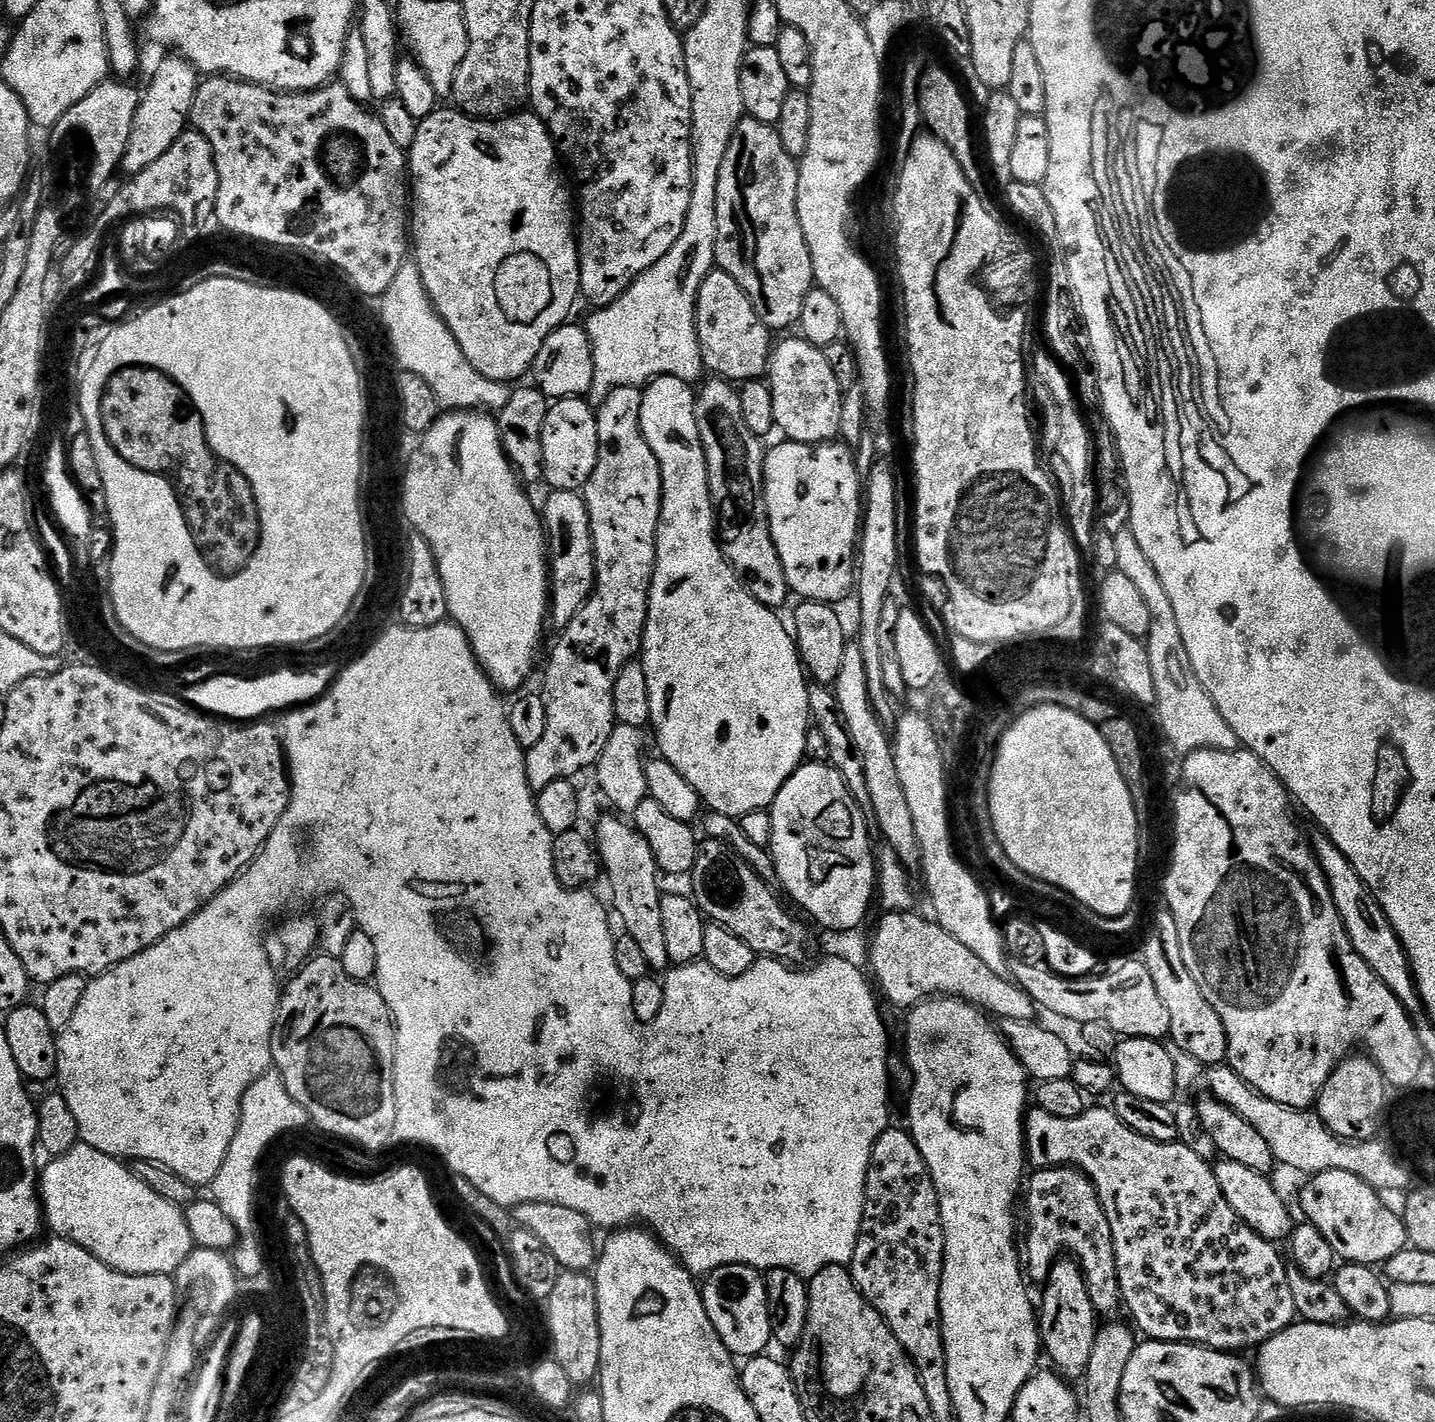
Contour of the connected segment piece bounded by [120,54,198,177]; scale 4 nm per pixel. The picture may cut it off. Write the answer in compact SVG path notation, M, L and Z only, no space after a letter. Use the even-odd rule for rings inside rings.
M169 55L169 60L164 60L156 68L148 89L143 89L140 105L134 114L134 122L130 130L128 145L124 157L120 160L120 168L128 171L129 177L137 176L146 166L158 162L174 142L189 127L192 114L192 103L198 83L198 73L192 63L179 55Z

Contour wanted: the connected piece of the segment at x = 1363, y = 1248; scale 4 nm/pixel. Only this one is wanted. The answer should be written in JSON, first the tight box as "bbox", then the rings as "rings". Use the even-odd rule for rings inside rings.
{"bbox":[1298,1170,1408,1266],"rings":[[[1326,1170],[1315,1173],[1309,1179],[1308,1184],[1299,1194],[1298,1205],[1300,1204],[1301,1210],[1304,1211],[1303,1219],[1307,1223],[1313,1224],[1330,1242],[1330,1246],[1341,1261],[1350,1264],[1380,1266],[1390,1258],[1394,1258],[1394,1254],[1398,1254],[1398,1250],[1402,1250],[1408,1244],[1403,1219],[1397,1213],[1395,1216],[1380,1199],[1382,1199],[1381,1193],[1369,1186],[1362,1178],[1358,1178],[1346,1170]]]}

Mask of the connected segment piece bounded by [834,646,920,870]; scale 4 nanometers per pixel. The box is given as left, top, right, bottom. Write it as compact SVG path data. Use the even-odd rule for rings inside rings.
M849 646L846 654L842 654L842 670L838 670L834 691L838 706L846 718L850 738L862 758L862 770L866 770L866 790L870 790L870 802L874 806L875 827L880 827L880 832L884 835L883 843L897 852L898 858L907 869L919 869L918 830L914 830L914 818L910 814L910 805L906 802L906 790L902 790L898 766L894 766L893 741L888 740L889 733L880 724L871 706L860 647Z

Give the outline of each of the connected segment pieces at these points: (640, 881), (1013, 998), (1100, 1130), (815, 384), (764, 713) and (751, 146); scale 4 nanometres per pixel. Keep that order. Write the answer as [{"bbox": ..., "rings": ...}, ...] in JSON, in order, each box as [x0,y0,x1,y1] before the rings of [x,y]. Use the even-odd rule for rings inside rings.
[{"bbox":[594,816,670,974],"rings":[[[616,816],[602,817],[596,824],[594,843],[600,853],[603,875],[606,880],[608,876],[608,888],[612,891],[611,907],[614,912],[616,907],[616,912],[624,923],[623,931],[634,938],[634,943],[642,949],[649,969],[653,973],[664,974],[670,968],[670,953],[666,951],[666,937],[662,934],[661,877],[650,850],[650,842],[646,842],[646,838],[642,838],[642,834],[627,819],[624,820],[619,820]]]},{"bbox":[868,911,1038,1019],"rings":[[[885,911],[872,932],[868,964],[872,967],[871,979],[883,999],[885,996],[890,1003],[911,1010],[925,1000],[955,996],[983,1008],[996,1018],[1037,1019],[1038,1005],[1020,989],[1019,984],[1009,977],[994,974],[994,970],[990,970],[990,966],[986,966],[986,962],[977,958],[968,947],[962,946],[954,934],[947,932],[935,919],[919,916],[917,912]]]},{"bbox":[1024,1106,1297,1354],"rings":[[[1032,1106],[1024,1117],[1026,1160],[1033,1169],[1079,1168],[1096,1188],[1114,1238],[1123,1307],[1126,1312],[1128,1308],[1133,1322],[1147,1339],[1202,1344],[1205,1348],[1237,1354],[1243,1353],[1243,1348],[1257,1349],[1270,1337],[1297,1323],[1288,1281],[1289,1265],[1284,1264],[1273,1241],[1250,1230],[1234,1214],[1222,1194],[1222,1186],[1218,1186],[1215,1167],[1184,1143],[1154,1142],[1154,1138],[1130,1130],[1111,1107],[1092,1106],[1078,1118],[1054,1118],[1054,1114]]]},{"bbox":[766,338,844,444],"rings":[[[795,338],[796,340],[784,340],[773,347],[771,354],[768,356],[768,371],[766,373],[766,383],[770,394],[774,398],[774,422],[779,431],[784,431],[789,441],[794,444],[827,444],[837,439],[840,431],[840,415],[844,409],[844,392],[840,387],[838,378],[834,378],[834,370],[830,370],[830,362],[826,362],[826,354],[824,349],[816,348],[810,342],[806,342],[802,338]]]},{"bbox":[638,376,812,817],"rings":[[[657,376],[655,380],[651,381],[643,389],[640,398],[640,425],[642,426],[642,434],[646,438],[646,442],[650,442],[650,450],[654,450],[654,458],[658,458],[658,466],[662,474],[662,506],[660,507],[660,517],[658,518],[658,534],[656,535],[656,565],[654,566],[654,578],[650,586],[650,594],[648,595],[648,617],[644,623],[644,641],[640,644],[638,659],[641,666],[646,670],[646,686],[650,690],[650,714],[652,715],[650,721],[651,731],[656,731],[656,744],[660,747],[659,755],[670,762],[670,766],[674,766],[674,770],[678,770],[678,774],[682,774],[682,778],[686,778],[686,782],[690,782],[690,786],[694,786],[694,790],[700,796],[703,807],[705,809],[717,812],[718,814],[726,814],[727,816],[741,817],[750,814],[754,810],[768,810],[771,809],[774,798],[778,794],[778,790],[782,790],[782,786],[788,781],[790,777],[796,772],[796,769],[801,764],[805,763],[806,757],[804,751],[806,750],[806,734],[810,727],[812,715],[810,714],[810,694],[808,693],[808,686],[810,683],[809,677],[804,671],[804,666],[800,662],[800,652],[796,649],[796,642],[791,631],[784,629],[784,624],[779,620],[777,613],[773,609],[762,606],[762,602],[758,602],[758,598],[754,598],[746,590],[746,586],[742,586],[742,582],[734,574],[734,570],[728,565],[727,558],[724,557],[724,552],[720,548],[720,541],[718,539],[718,525],[716,522],[716,512],[712,509],[712,495],[710,494],[710,480],[708,478],[708,471],[706,470],[706,456],[704,454],[704,447],[702,446],[702,438],[698,434],[698,422],[696,421],[696,392],[693,385],[689,381],[682,378],[674,378],[673,376]]]},{"bbox":[716,115,814,330],"rings":[[[745,115],[743,120],[738,122],[738,126],[732,135],[730,146],[726,150],[726,158],[722,162],[722,170],[718,174],[718,202],[716,203],[716,213],[718,214],[718,230],[716,231],[716,243],[719,248],[718,260],[722,265],[723,271],[730,274],[730,278],[734,278],[734,282],[738,282],[738,286],[742,286],[742,290],[750,298],[750,302],[754,306],[754,310],[758,314],[758,318],[770,330],[776,328],[788,328],[799,325],[800,315],[802,314],[802,302],[806,298],[806,294],[814,287],[812,278],[812,263],[810,262],[810,250],[806,246],[806,238],[802,234],[802,226],[798,222],[798,178],[800,170],[798,167],[797,157],[788,153],[786,146],[782,146],[782,138],[778,138],[775,127],[766,122],[758,122],[750,115]]]}]

